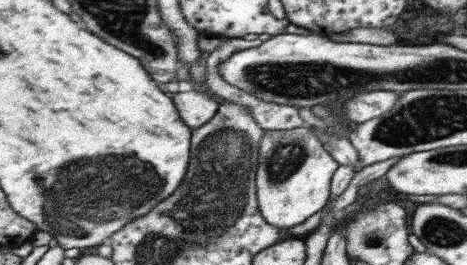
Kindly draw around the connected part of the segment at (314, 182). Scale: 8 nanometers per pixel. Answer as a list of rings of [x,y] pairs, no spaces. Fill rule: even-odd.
[[[311,127],[265,132],[256,187],[262,215],[273,228],[291,230],[328,206],[331,180],[340,164],[323,145],[322,138]]]

